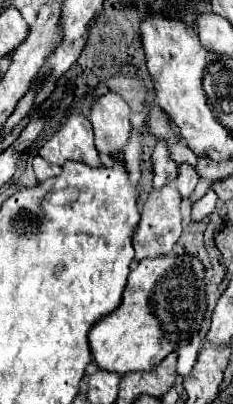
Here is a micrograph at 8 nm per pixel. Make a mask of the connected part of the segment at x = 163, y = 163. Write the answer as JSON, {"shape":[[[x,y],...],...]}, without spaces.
{"shape":[[[156,146],[154,154],[152,154],[152,164],[154,164],[154,188],[162,188],[166,184],[170,184],[176,178],[176,162],[172,162],[172,158],[168,158],[168,150],[164,150],[164,146]]]}

